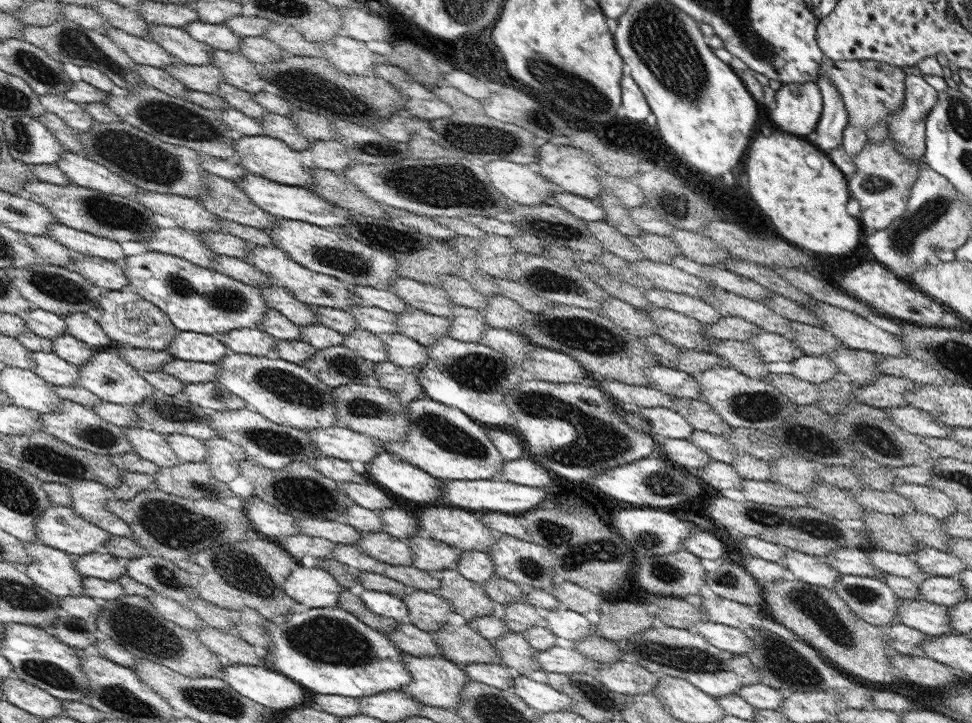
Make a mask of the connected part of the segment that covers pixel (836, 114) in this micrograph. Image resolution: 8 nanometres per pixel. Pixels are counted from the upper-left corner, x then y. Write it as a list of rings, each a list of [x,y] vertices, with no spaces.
[[[824,76],[817,77],[817,87],[823,100],[821,116],[815,126],[817,141],[812,144],[825,153],[831,148],[841,145],[841,131],[848,123],[845,107],[841,102],[838,91]]]

